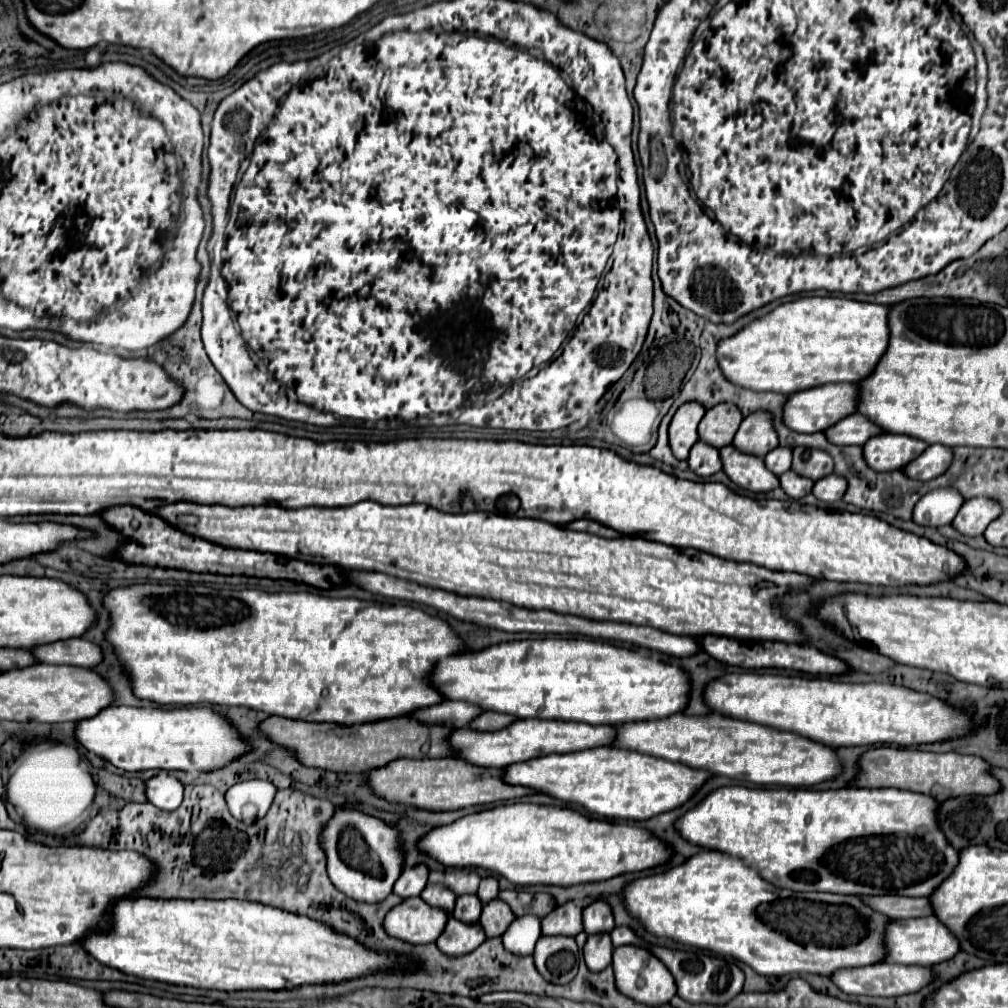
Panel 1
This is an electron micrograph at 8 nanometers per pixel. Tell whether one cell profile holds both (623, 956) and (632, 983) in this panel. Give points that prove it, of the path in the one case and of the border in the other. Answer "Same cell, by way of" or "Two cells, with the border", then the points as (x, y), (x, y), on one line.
Same cell, by way of (629, 976)

